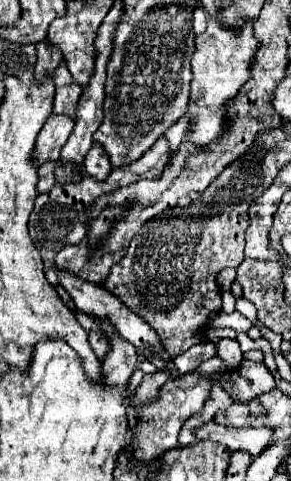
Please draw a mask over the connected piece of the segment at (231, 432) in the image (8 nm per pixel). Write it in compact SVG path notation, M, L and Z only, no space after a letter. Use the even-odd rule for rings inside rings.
M209 421L197 429L197 439L201 439L201 441L211 439L211 441L223 443L231 451L245 449L257 457L269 445L269 441L273 439L273 433L275 433L273 427L241 427L241 429L237 429L237 427L225 427L215 421Z

